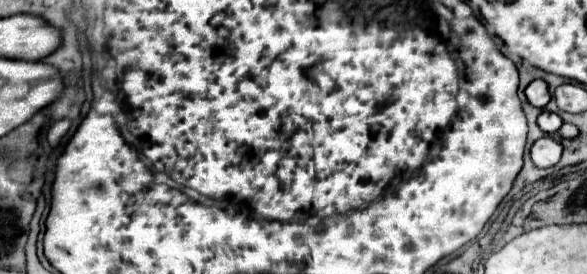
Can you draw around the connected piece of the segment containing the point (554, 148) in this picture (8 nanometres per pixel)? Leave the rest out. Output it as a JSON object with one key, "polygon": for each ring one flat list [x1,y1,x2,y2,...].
{"polygon":[[544,136,534,142,530,156,538,168,554,166,562,156,562,144,558,140,554,140,552,136]]}

